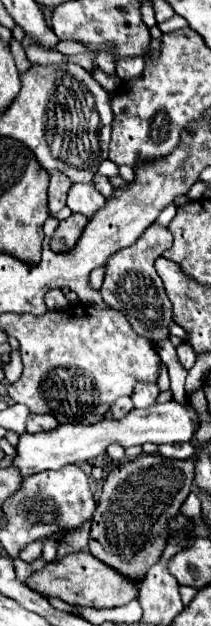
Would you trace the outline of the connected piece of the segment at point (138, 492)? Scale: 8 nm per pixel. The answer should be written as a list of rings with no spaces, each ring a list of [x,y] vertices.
[[[155,454],[115,466],[103,482],[103,494],[91,518],[89,552],[125,578],[141,582],[163,554],[167,520],[179,512],[191,492],[193,466],[195,458],[181,462]]]

